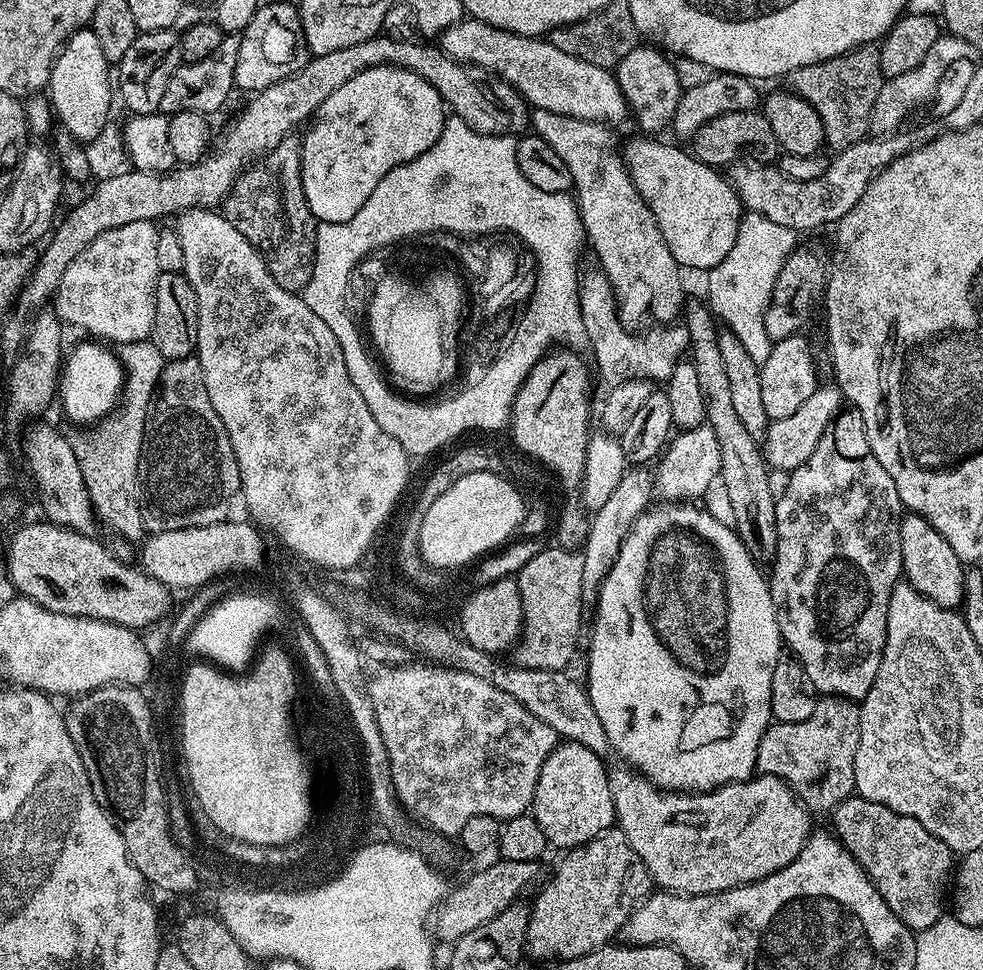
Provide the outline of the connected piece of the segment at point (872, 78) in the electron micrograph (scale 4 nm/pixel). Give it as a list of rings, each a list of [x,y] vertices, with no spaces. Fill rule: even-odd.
[[[863,44],[860,48],[852,48],[829,60],[802,66],[791,73],[791,80],[791,91],[810,102],[810,106],[814,106],[814,110],[818,112],[818,118],[822,118],[824,139],[829,149],[849,148],[854,146],[854,142],[869,135],[870,114],[874,110],[878,90],[882,90],[885,82],[880,50],[876,44]]]

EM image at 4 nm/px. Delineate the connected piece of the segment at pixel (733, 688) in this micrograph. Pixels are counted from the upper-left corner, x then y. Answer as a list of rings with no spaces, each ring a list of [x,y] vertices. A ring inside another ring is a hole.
[[[660,502],[656,505],[658,505],[657,508],[655,506],[649,507],[634,522],[634,526],[626,534],[626,538],[622,542],[622,550],[618,550],[618,558],[614,558],[614,566],[610,570],[610,574],[606,574],[606,578],[600,584],[600,592],[596,596],[596,603],[594,605],[596,617],[592,620],[592,637],[588,640],[588,680],[586,679],[586,687],[590,702],[598,714],[598,722],[602,722],[602,730],[608,739],[609,749],[613,753],[616,751],[624,759],[621,761],[625,765],[635,768],[651,784],[655,784],[657,788],[666,792],[679,792],[681,794],[712,792],[724,784],[734,784],[738,780],[751,780],[756,772],[756,755],[758,754],[758,746],[762,742],[762,734],[773,723],[770,694],[772,693],[776,663],[780,661],[782,655],[780,627],[778,626],[778,618],[776,617],[776,607],[772,601],[772,591],[768,589],[765,573],[760,573],[763,572],[761,565],[752,559],[752,555],[746,550],[746,546],[742,546],[742,542],[736,536],[735,528],[722,526],[722,522],[718,522],[718,518],[714,518],[702,506],[697,506],[692,502]]]

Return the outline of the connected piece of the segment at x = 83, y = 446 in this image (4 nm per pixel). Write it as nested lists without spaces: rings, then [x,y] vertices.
[[[151,339],[119,345],[118,355],[126,377],[126,399],[122,404],[124,417],[117,424],[105,423],[104,432],[84,436],[80,441],[77,439],[74,447],[92,499],[92,507],[103,521],[109,520],[122,535],[128,536],[135,528],[141,527],[138,481],[144,419],[148,416],[148,403],[166,361]]]

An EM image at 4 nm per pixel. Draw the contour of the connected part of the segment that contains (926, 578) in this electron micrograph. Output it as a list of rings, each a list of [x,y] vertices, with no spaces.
[[[915,514],[905,515],[901,519],[900,541],[904,567],[902,576],[906,583],[938,606],[959,609],[964,603],[966,565],[958,558],[958,554],[954,554],[950,542],[946,542],[946,538],[942,538],[942,534],[938,534],[938,530],[926,522],[926,518]]]

